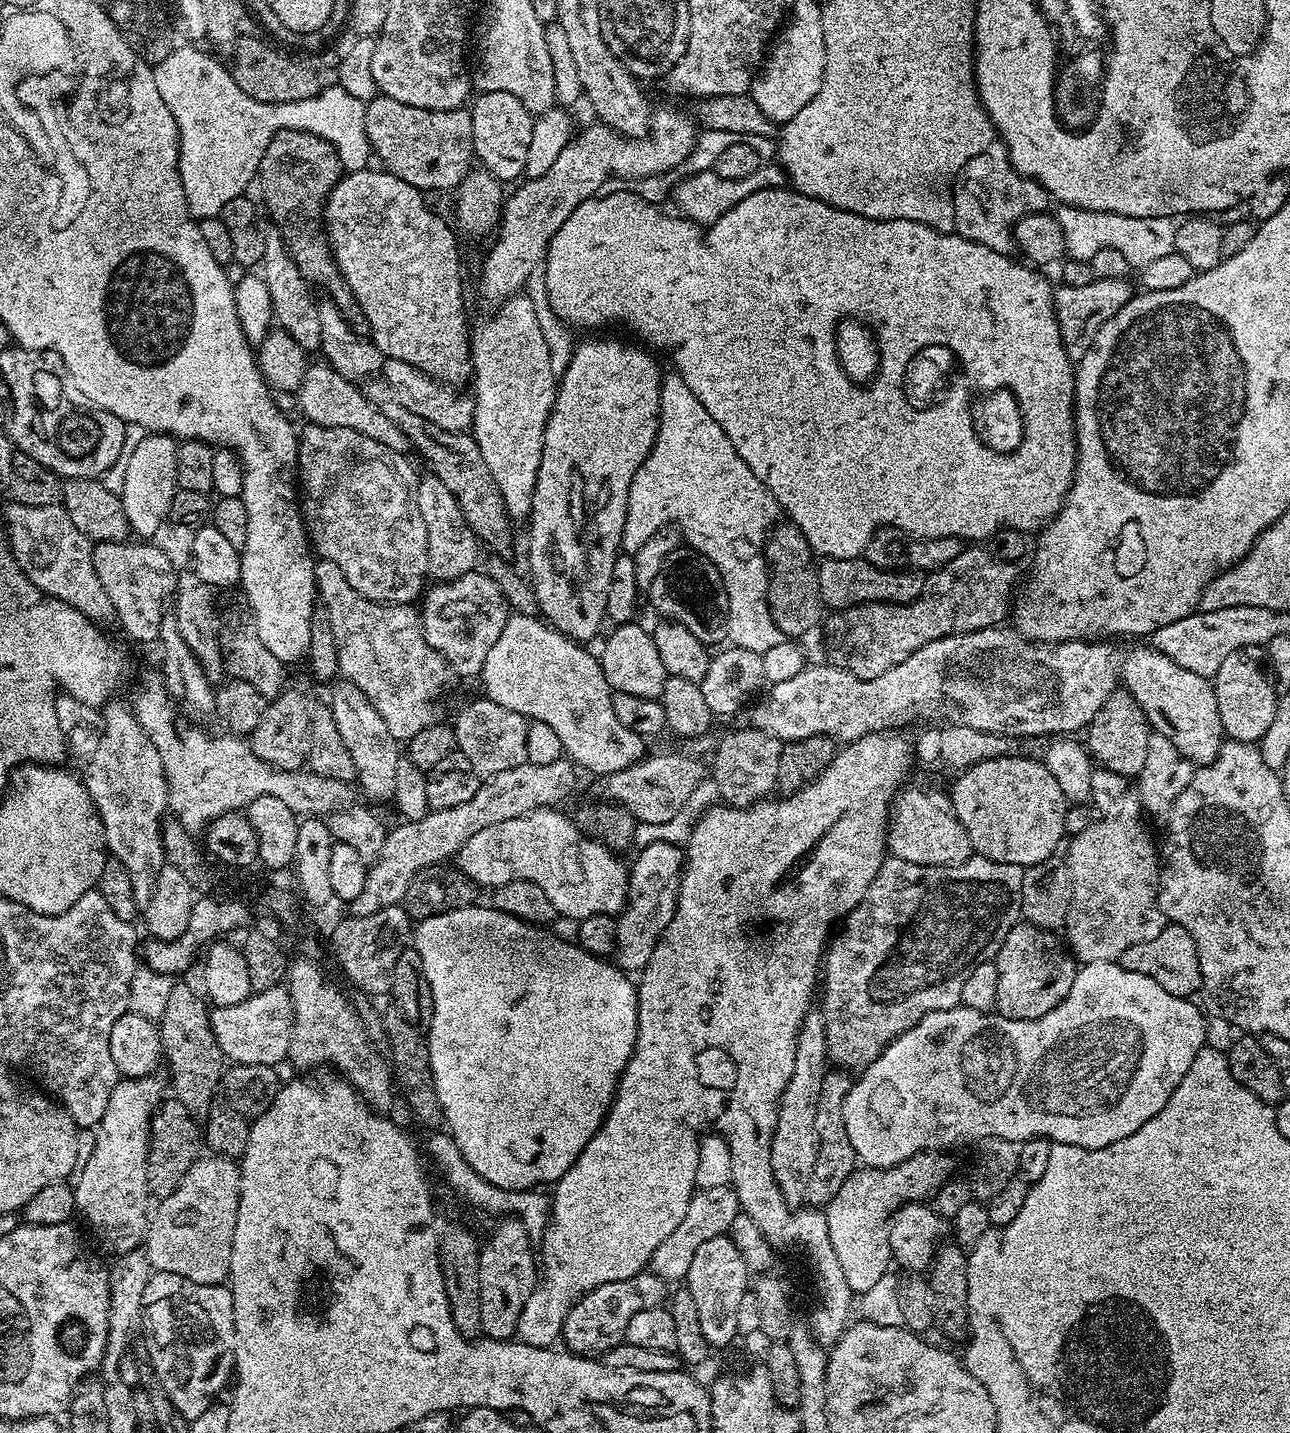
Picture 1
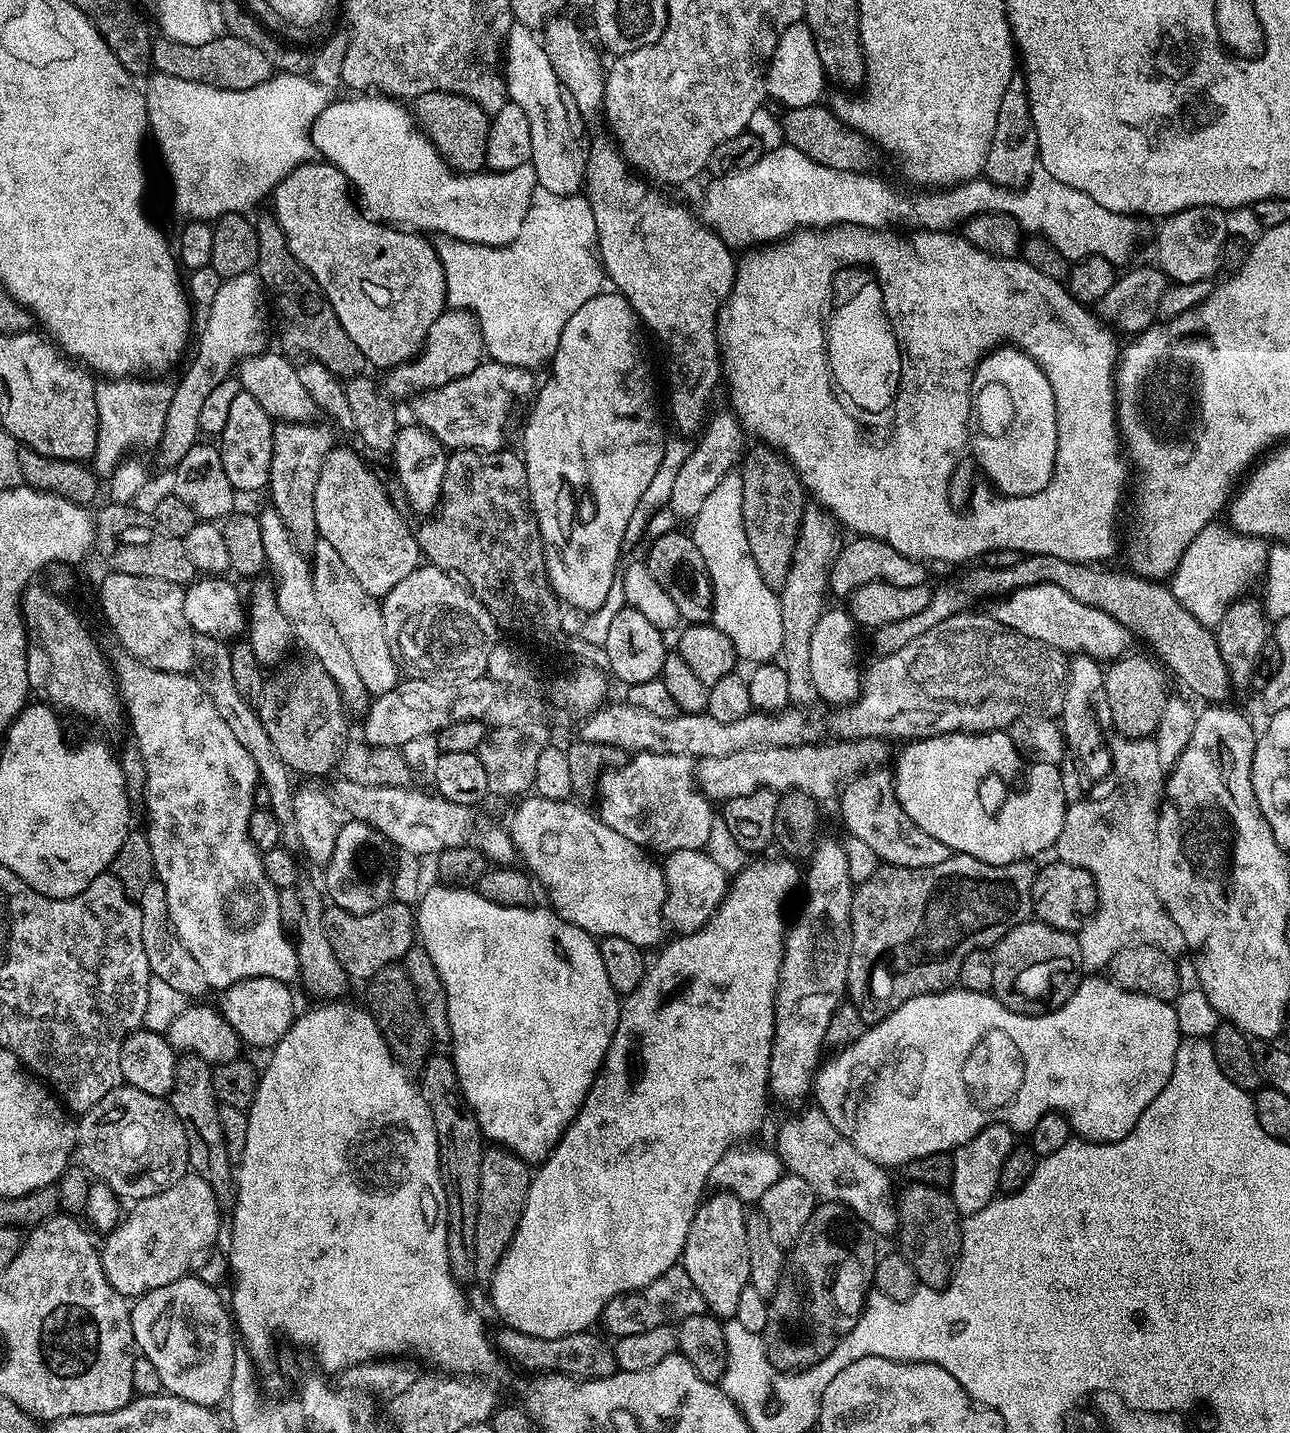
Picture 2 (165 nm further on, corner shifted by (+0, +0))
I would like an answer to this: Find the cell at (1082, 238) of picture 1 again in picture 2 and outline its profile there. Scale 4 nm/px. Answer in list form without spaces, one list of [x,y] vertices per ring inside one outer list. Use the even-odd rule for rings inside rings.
[[[781,143],[779,147],[780,148],[769,147],[767,151],[765,151],[764,156],[758,158],[758,162],[754,162],[754,166],[750,166],[750,170],[742,170],[738,174],[730,174],[729,176],[715,177],[715,179],[711,181],[713,184],[709,186],[708,193],[704,196],[704,212],[702,211],[703,219],[712,231],[718,233],[722,238],[722,242],[733,250],[739,250],[739,248],[744,247],[744,249],[747,249],[749,246],[756,246],[761,242],[774,242],[779,238],[787,237],[789,234],[801,230],[829,230],[832,228],[839,228],[844,224],[852,224],[854,227],[888,230],[893,226],[900,226],[896,224],[904,224],[909,220],[909,222],[912,223],[912,226],[915,226],[920,230],[946,232],[955,229],[957,226],[963,225],[964,221],[967,220],[969,216],[977,216],[979,212],[1001,212],[1007,216],[1013,216],[1025,233],[1043,236],[1044,239],[1049,240],[1049,242],[1052,243],[1054,247],[1069,260],[1069,262],[1075,262],[1082,258],[1086,258],[1087,256],[1101,256],[1102,258],[1106,258],[1112,264],[1123,266],[1123,264],[1135,254],[1142,238],[1141,224],[1143,223],[1137,217],[1118,214],[1114,210],[1106,210],[1106,206],[1098,206],[1098,202],[1094,202],[1094,198],[1090,198],[1090,194],[1082,194],[1082,190],[1074,190],[1070,186],[1066,186],[1066,182],[1058,182],[1058,178],[1054,178],[1054,174],[1050,174],[1050,170],[1046,170],[1039,166],[1034,170],[1034,174],[1028,177],[1028,182],[1023,188],[1009,190],[1000,188],[993,182],[993,180],[977,178],[975,180],[968,180],[964,184],[945,187],[943,190],[916,190],[920,192],[916,192],[911,196],[908,192],[899,192],[899,190],[892,184],[886,184],[882,180],[875,180],[875,175],[865,174],[863,172],[839,172],[838,170],[830,170],[830,166],[822,166],[822,162],[814,162],[814,158],[806,158],[806,154],[802,154],[802,150],[794,150],[794,146]]]

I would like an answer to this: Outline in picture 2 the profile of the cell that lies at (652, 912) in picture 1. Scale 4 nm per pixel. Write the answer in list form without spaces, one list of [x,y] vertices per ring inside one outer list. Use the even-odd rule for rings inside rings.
[[[674,850],[663,857],[662,867],[666,878],[666,902],[664,903],[664,923],[673,933],[697,932],[718,910],[728,892],[730,876],[724,872],[706,851]]]

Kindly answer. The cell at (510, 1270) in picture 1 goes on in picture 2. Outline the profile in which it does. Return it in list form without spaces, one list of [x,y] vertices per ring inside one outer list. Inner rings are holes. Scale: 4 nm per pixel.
[[[503,1146],[485,1147],[482,1158],[482,1174],[478,1190],[478,1223],[474,1233],[474,1258],[477,1277],[491,1281],[492,1271],[498,1266],[502,1254],[510,1246],[526,1206],[526,1194],[530,1190],[533,1169],[527,1160]]]

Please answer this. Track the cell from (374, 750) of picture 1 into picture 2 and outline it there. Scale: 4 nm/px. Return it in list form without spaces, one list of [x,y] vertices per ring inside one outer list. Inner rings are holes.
[[[264,506],[264,509],[258,512],[258,519],[262,528],[262,546],[266,550],[268,559],[267,567],[270,572],[272,568],[273,572],[271,575],[274,577],[278,610],[286,614],[286,622],[290,622],[295,639],[308,651],[305,653],[311,659],[322,662],[326,674],[334,678],[334,686],[338,686],[338,694],[342,698],[345,709],[349,713],[367,713],[370,693],[362,683],[362,677],[358,675],[358,669],[342,637],[339,636],[338,629],[330,623],[330,618],[322,610],[318,597],[314,595],[314,578],[309,557],[301,548],[294,546],[290,534],[286,531],[286,525],[283,524],[282,518],[278,518],[278,514],[272,507]]]

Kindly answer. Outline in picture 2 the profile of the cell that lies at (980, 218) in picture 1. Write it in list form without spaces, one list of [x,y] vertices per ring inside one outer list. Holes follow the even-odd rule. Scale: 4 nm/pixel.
[[[1014,74],[1006,86],[1006,94],[1002,94],[1002,103],[998,105],[998,122],[994,126],[994,138],[984,163],[983,175],[1000,188],[1023,188],[1038,166],[1039,155],[1038,134],[1030,114],[1028,85],[1024,83],[1023,75]]]

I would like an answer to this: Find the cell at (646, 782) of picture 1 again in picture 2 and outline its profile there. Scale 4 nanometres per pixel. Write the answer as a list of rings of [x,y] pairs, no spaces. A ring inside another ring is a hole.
[[[864,736],[861,740],[837,739],[836,744],[812,744],[805,742],[790,746],[762,746],[738,750],[738,754],[726,754],[722,758],[706,758],[696,764],[696,782],[701,792],[713,802],[727,802],[756,791],[772,789],[777,794],[805,792],[818,802],[825,802],[837,795],[841,787],[853,776],[883,765],[888,748],[883,739]]]

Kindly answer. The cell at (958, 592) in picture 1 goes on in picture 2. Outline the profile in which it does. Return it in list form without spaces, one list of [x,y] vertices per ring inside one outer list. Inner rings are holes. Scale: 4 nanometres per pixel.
[[[1054,554],[1025,555],[1018,566],[1009,568],[969,567],[972,569],[961,578],[960,584],[944,584],[940,589],[935,589],[926,610],[918,610],[914,618],[875,629],[877,653],[902,650],[906,642],[914,642],[918,634],[926,634],[930,626],[938,626],[938,622],[946,622],[946,618],[965,611],[969,607],[968,600],[980,600],[983,596],[999,598],[1013,592],[1015,588],[1049,584],[1060,586],[1078,602],[1086,602],[1086,606],[1094,606],[1094,610],[1106,610],[1106,614],[1122,622],[1122,626],[1129,628],[1137,639],[1148,642],[1169,673],[1198,697],[1208,700],[1206,702],[1225,701],[1222,699],[1232,691],[1232,683],[1221,651],[1218,650],[1215,633],[1182,607],[1174,598],[1171,587],[1165,583],[1137,576],[1130,570],[1115,572],[1108,567],[1112,566],[1066,562],[1066,558],[1054,558]]]

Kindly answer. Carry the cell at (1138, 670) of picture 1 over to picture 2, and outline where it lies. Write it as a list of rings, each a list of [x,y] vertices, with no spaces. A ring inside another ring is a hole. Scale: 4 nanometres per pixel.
[[[1039,584],[1015,588],[993,604],[996,604],[990,609],[993,620],[1002,622],[1002,626],[1018,634],[1026,634],[1026,638],[1046,642],[1046,646],[1054,646],[1065,654],[1084,653],[1099,662],[1111,662],[1125,655],[1134,643],[1134,635],[1129,628],[1122,626],[1122,622],[1106,614],[1106,610],[1094,610],[1094,606],[1078,602],[1060,586]]]

